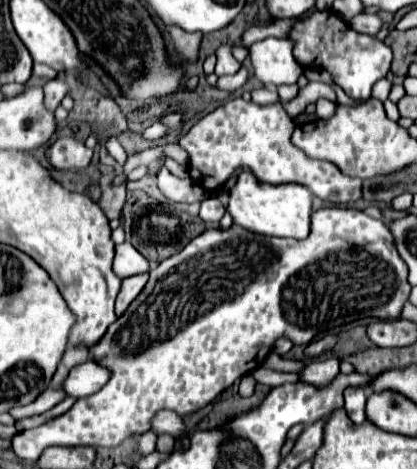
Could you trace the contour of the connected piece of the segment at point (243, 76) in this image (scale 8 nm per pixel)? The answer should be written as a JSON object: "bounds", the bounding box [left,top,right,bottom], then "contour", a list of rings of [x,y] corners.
{"bounds":[219,67,249,91],"contour":[[[241,67],[235,75],[227,75],[227,77],[219,77],[219,89],[223,91],[239,91],[243,89],[243,85],[249,81],[249,71],[245,67]]]}

